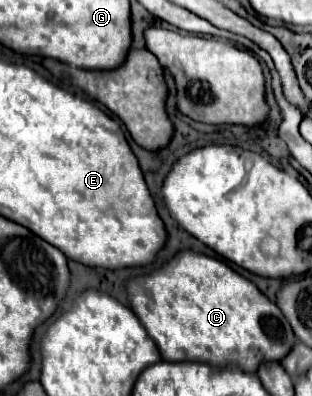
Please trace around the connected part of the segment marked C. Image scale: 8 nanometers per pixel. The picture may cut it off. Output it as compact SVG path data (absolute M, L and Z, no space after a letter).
M182 251L168 265L150 273L148 279L146 275L132 279L128 283L128 295L134 313L146 327L148 335L156 341L160 355L166 361L196 361L208 363L212 367L234 365L240 371L256 373L260 363L268 363L268 359L280 363L280 359L290 353L290 347L296 341L290 323L276 303L260 293L252 281L224 265L224 261L200 253Z

